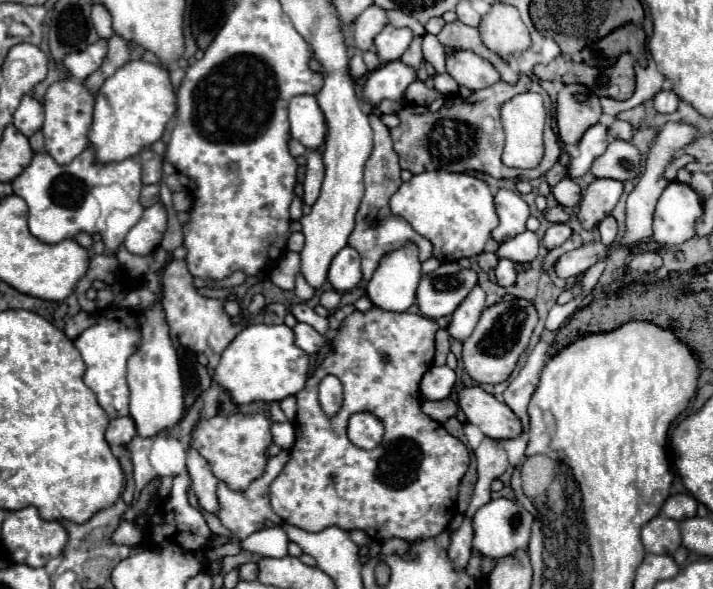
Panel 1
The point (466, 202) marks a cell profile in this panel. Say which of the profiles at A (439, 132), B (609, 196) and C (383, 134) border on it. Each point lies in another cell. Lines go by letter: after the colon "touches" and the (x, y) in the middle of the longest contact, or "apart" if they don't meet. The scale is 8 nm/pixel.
A: touches (442, 169)
B: apart
C: touches (393, 195)

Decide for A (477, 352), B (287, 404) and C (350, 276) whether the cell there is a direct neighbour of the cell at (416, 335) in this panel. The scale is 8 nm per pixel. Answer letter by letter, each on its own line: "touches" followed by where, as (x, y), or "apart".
A: apart
B: touches (297, 409)
C: apart

